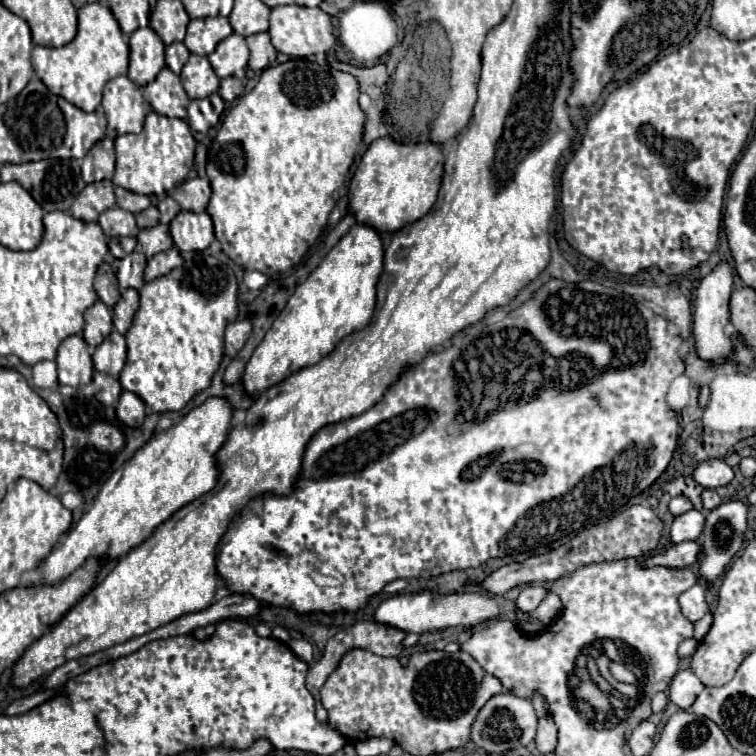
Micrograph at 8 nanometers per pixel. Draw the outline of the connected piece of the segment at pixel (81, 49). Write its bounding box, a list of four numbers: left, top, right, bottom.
[32,3,128,113]

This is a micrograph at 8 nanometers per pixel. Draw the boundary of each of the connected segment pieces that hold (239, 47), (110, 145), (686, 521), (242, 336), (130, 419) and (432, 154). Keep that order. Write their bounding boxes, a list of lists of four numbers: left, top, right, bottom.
[[208,33,248,79],[82,137,116,184],[670,511,704,543],[226,319,252,357],[116,391,146,427],[348,137,444,235]]

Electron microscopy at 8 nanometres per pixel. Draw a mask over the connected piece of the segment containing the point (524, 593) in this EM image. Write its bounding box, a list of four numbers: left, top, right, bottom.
[516,585,548,613]

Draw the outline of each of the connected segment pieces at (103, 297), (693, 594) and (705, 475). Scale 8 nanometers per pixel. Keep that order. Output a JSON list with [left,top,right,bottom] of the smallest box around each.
[[94,263,120,309],[680,583,710,623],[692,459,734,489]]

